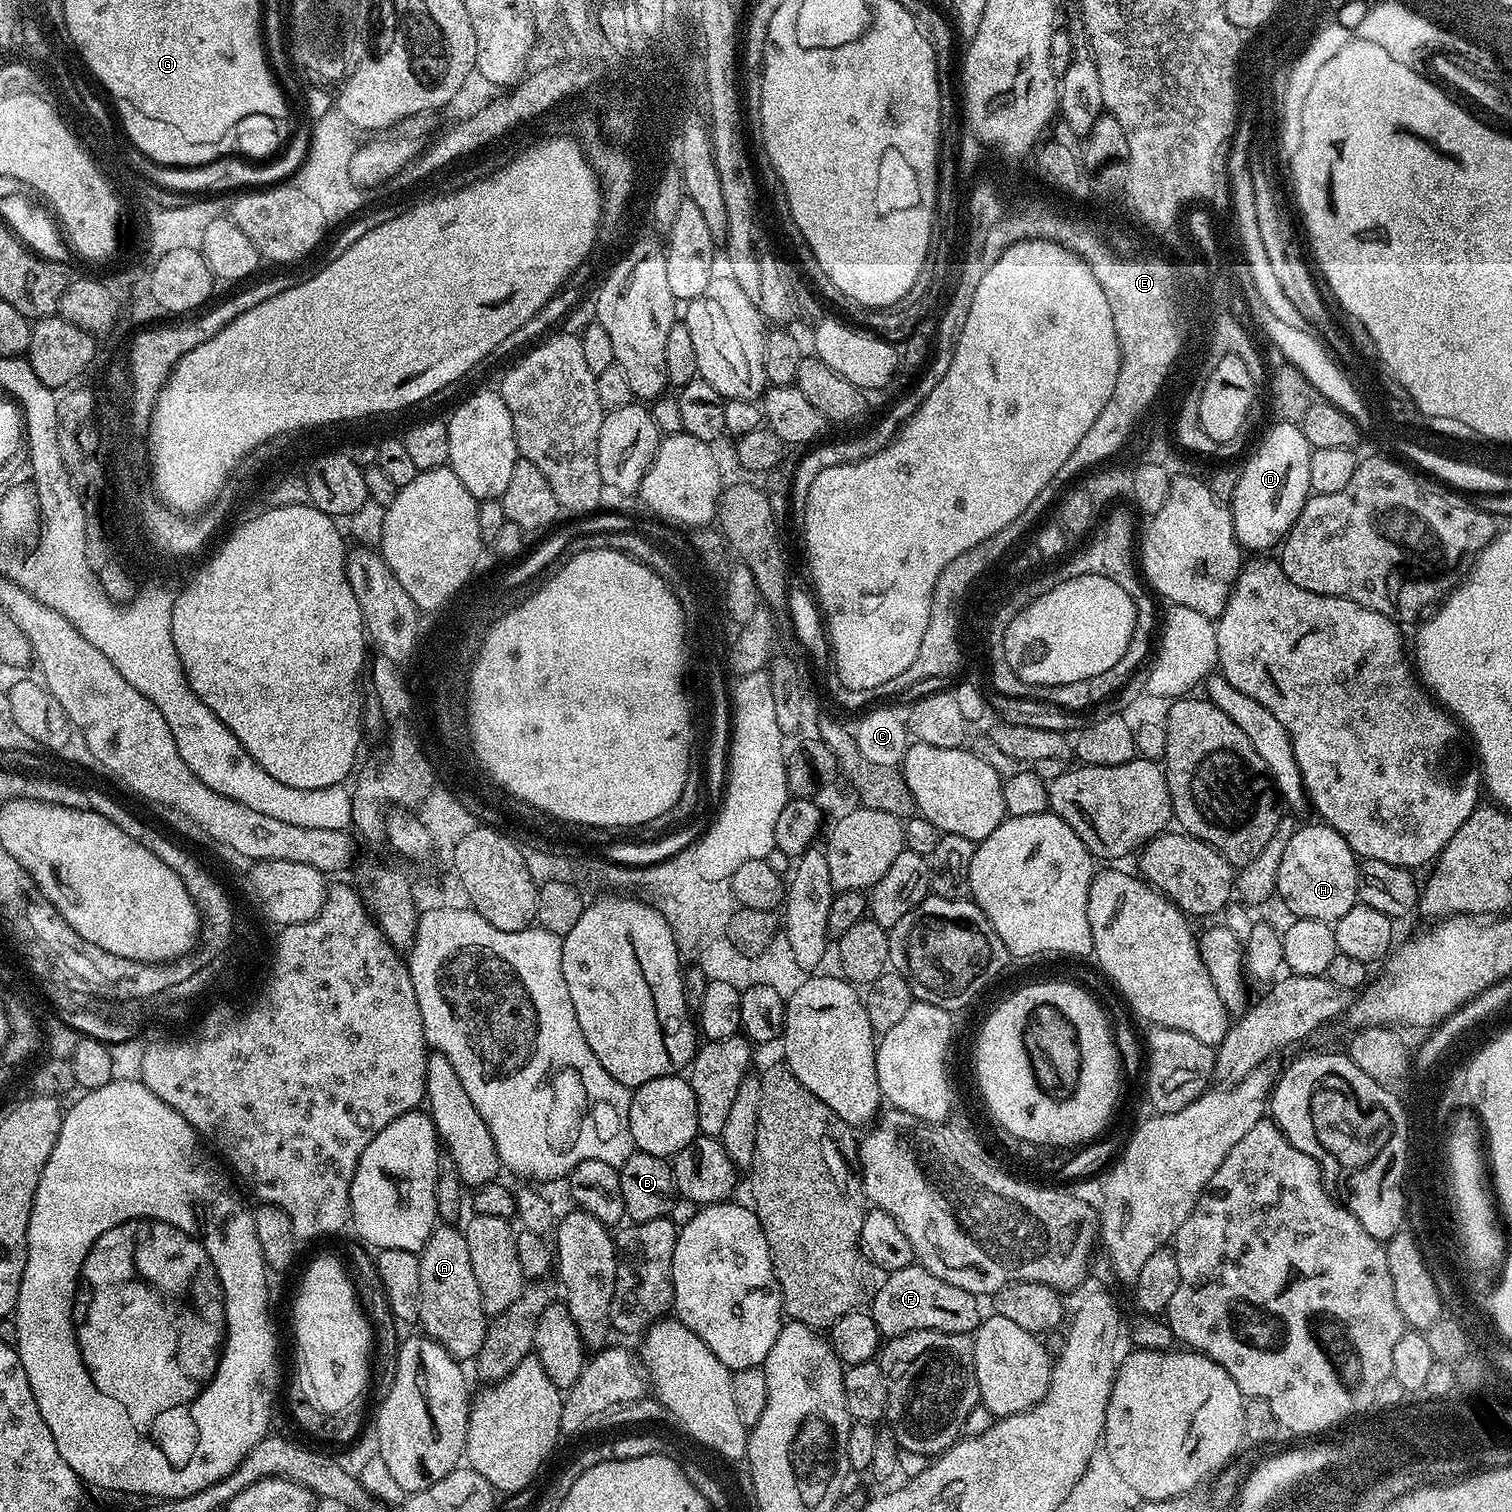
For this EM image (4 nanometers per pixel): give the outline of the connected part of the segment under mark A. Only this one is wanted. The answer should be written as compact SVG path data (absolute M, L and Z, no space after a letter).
M437 1226L430 1234L426 1246L418 1253L422 1270L422 1291L418 1294L420 1303L420 1319L418 1321L423 1335L436 1340L452 1357L461 1362L475 1361L478 1350L482 1350L482 1342L486 1342L486 1334L490 1323L489 1316L482 1306L482 1290L478 1290L478 1278L474 1278L474 1270L470 1266L470 1246L466 1246L463 1231L456 1226Z

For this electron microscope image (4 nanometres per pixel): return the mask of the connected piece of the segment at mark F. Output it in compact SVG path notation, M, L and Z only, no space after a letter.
M919 1263L907 1264L902 1270L887 1273L883 1279L880 1289L873 1294L870 1305L881 1337L905 1336L922 1330L972 1334L980 1326L982 1313L978 1297L962 1290L962 1286L950 1286L950 1282L934 1278L934 1274L920 1267Z

